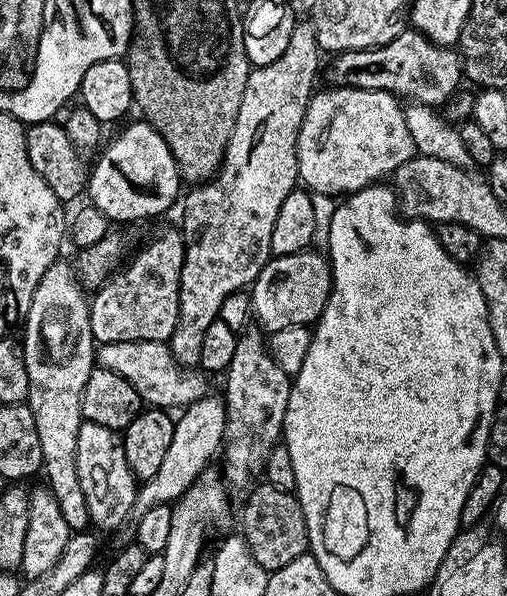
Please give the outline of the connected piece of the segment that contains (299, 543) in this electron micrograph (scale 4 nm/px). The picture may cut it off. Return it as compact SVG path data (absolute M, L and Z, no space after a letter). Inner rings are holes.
M266 484L259 485L250 491L252 494L243 506L241 536L251 549L253 560L257 560L261 568L274 572L297 560L297 556L308 553L307 525L301 512L301 504L294 493L284 492Z

